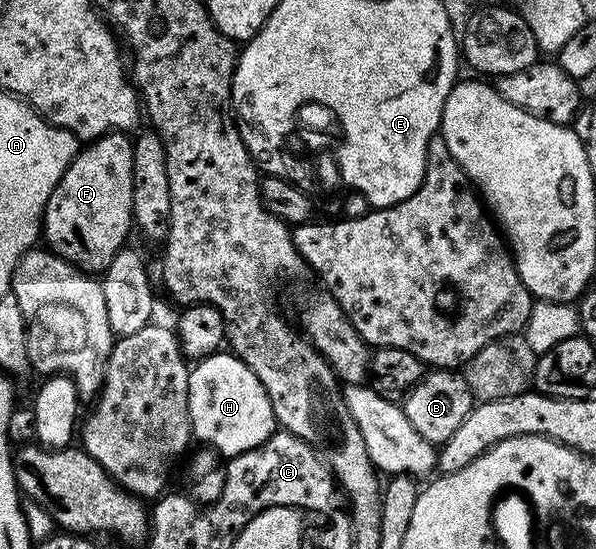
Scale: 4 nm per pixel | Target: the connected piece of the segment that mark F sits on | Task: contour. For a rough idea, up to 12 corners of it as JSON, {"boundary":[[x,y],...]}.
{"boundary":[[129,134],[87,142],[52,189],[45,246],[102,273],[134,227]]}

